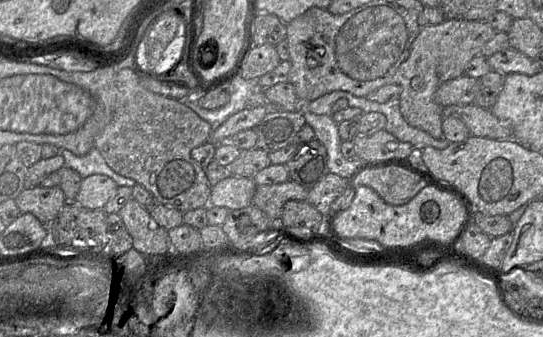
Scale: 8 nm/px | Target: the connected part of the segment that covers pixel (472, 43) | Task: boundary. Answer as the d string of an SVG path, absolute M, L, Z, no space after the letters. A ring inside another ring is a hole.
M450 20L421 28L408 58L400 65L393 77L393 83L401 87L398 102L405 121L433 138L443 138L442 108L435 101L439 86L465 73L469 62L478 55L495 30L487 21Z

